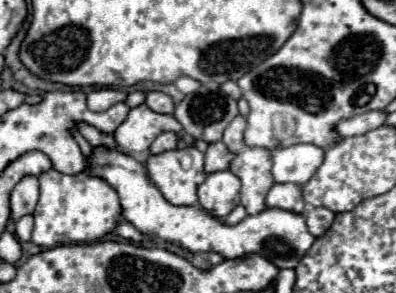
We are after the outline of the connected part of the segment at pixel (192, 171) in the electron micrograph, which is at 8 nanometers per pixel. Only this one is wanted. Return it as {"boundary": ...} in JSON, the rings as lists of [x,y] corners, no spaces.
{"boundary":[[[196,147],[148,155],[146,169],[150,179],[172,205],[198,203],[196,189],[206,179],[206,171],[204,153]]]}

